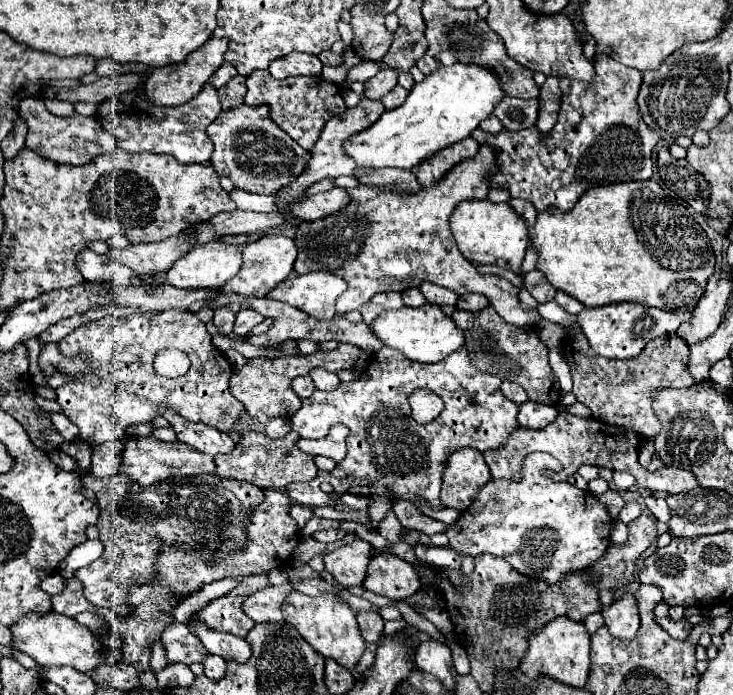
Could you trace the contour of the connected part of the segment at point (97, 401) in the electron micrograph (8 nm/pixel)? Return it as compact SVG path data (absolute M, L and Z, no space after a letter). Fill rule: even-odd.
M167 310L157 316L105 316L95 322L87 322L79 326L79 330L71 332L59 342L59 348L65 356L73 356L77 352L85 354L93 366L91 374L81 376L81 382L65 384L57 388L57 402L63 406L63 414L71 418L73 424L77 424L81 438L89 444L105 444L109 440L125 436L127 426L141 424L141 422L153 422L155 416L163 412L163 406L171 408L179 416L183 416L189 422L205 422L207 426L213 426L221 432L233 430L233 422L245 412L245 408L229 394L229 378L233 374L233 366L225 354L211 344L211 334L207 332L205 324L187 310ZM163 348L179 348L183 350L189 360L191 368L185 376L179 378L165 378L159 376L153 370L153 358Z

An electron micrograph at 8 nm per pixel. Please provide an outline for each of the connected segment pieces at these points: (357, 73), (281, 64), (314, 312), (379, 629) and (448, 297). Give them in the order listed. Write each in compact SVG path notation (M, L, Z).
M361 62L347 72L343 88L349 88L353 82L365 82L365 80L373 78L377 72L379 72L379 66L375 62Z
M291 52L287 56L277 58L271 62L269 72L273 78L289 78L289 76L305 76L305 74L321 74L321 60L315 54L303 54L303 52Z
M329 272L293 276L277 284L267 298L291 304L317 320L331 320L337 298L345 292L345 280Z
M359 612L357 622L365 642L377 642L383 634L383 618L377 612Z
M423 282L419 288L421 288L421 292L423 292L423 296L427 298L429 304L437 304L437 306L449 304L449 306L455 306L457 300L459 300L459 296L453 290L437 286L433 282Z

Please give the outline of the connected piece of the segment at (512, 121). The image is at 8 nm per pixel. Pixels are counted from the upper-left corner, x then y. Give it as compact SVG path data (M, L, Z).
M505 96L497 110L495 116L501 120L501 124L507 130L523 130L531 128L537 124L539 116L539 98L533 100L519 100L519 98L509 98Z

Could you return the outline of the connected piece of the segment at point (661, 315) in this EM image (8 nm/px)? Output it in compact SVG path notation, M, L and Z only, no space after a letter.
M619 302L619 304L611 304L611 306L599 306L597 310L589 310L585 308L579 316L577 322L583 330L583 334L587 336L591 348L595 350L595 354L605 356L605 358L633 358L637 354L641 354L641 350L645 348L645 344L657 336L665 336L671 334L679 328L679 324L683 322L681 314L673 314L661 308L649 308L637 302Z

